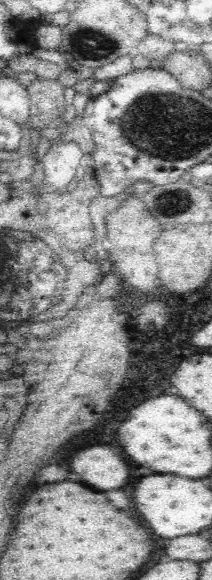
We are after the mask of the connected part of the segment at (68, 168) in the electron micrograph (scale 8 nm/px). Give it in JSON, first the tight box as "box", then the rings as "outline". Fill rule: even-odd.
{"box":[42,140,85,192],"outline":[[[52,140],[50,148],[42,158],[43,182],[47,189],[64,192],[76,179],[76,169],[85,153],[73,141]]]}

